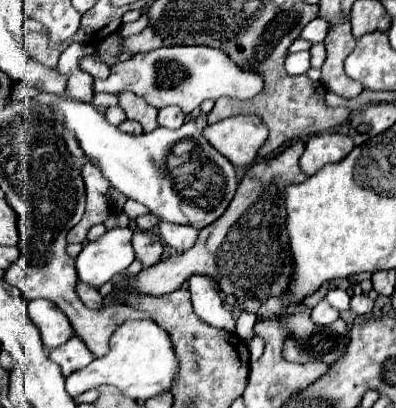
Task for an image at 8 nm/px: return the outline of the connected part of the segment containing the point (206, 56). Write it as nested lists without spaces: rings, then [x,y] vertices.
[[[203,45],[193,47],[159,47],[155,51],[133,55],[129,61],[115,63],[107,79],[93,79],[93,91],[121,93],[133,91],[143,97],[149,105],[163,109],[167,105],[177,105],[189,115],[205,99],[217,101],[219,97],[251,99],[263,89],[263,79],[257,73],[239,69],[223,51]]]

